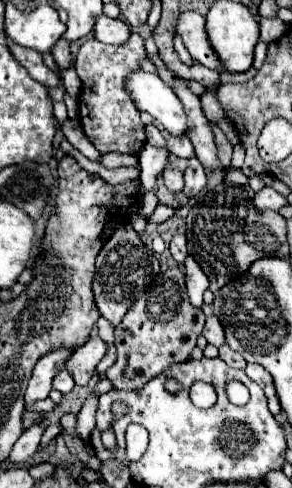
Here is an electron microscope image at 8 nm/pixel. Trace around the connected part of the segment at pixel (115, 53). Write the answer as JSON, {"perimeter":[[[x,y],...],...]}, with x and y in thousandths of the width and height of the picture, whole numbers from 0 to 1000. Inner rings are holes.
{"perimeter":[[[452,68],[432,92],[356,92],[336,80],[308,76],[281,88],[260,113],[253,141],[281,166],[281,182],[267,195],[267,240],[288,273],[346,316],[377,309],[445,309],[466,316],[493,301],[500,273],[493,252],[479,248],[479,227],[459,219],[459,211],[445,211],[445,199],[432,199],[432,186],[418,178],[425,158],[445,145],[479,141],[473,129],[493,117],[493,80],[473,68]]]}

